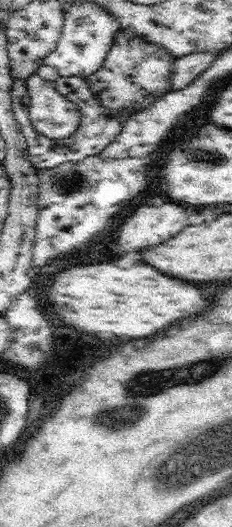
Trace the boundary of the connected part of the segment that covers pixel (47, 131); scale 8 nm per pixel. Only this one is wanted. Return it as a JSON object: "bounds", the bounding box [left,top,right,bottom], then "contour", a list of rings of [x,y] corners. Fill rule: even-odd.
{"bounds":[26,74,80,140],"contour":[[[34,74],[26,80],[30,96],[30,120],[34,130],[48,136],[50,140],[68,140],[80,126],[80,108],[68,102],[64,94],[58,92],[56,84],[44,80],[44,76]]]}

